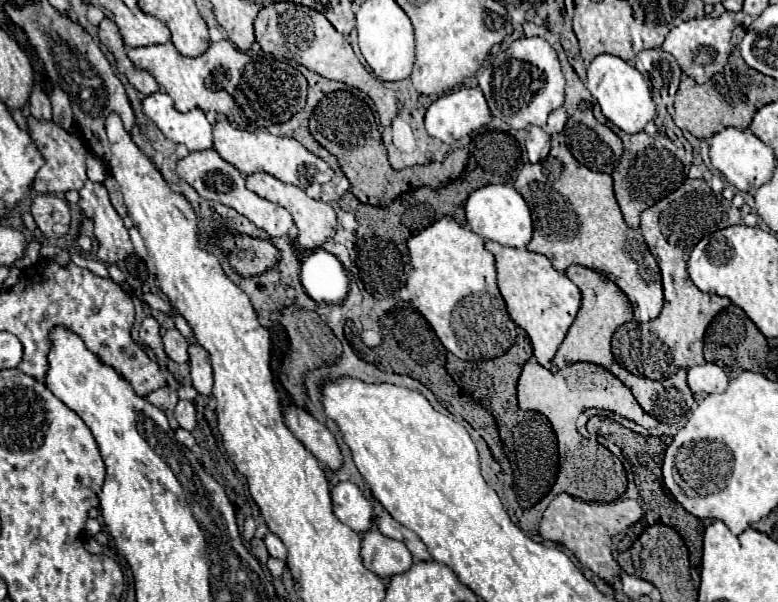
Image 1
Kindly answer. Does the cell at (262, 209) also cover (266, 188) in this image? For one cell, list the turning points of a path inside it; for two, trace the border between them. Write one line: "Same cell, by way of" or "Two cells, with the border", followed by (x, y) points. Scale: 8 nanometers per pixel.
Two cells, with the border (244, 175), (246, 187), (251, 192), (261, 196), (261, 198), (283, 206), (293, 217), (294, 225)

